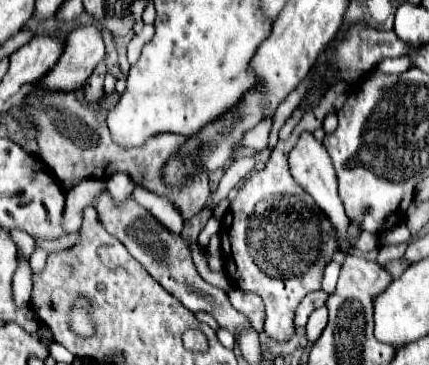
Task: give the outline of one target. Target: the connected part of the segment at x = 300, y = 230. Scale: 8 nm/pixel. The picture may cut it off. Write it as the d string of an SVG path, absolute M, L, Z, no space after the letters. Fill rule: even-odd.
M332 85L326 95L318 101L318 105L314 105L312 109L306 109L300 123L296 125L294 133L290 135L290 139L286 141L278 141L278 145L274 147L266 167L254 175L250 175L244 185L240 187L238 195L230 201L230 209L222 219L222 247L224 257L226 257L226 271L230 281L234 283L234 287L242 289L242 291L252 291L258 293L264 299L266 305L266 325L264 331L270 339L276 341L286 341L294 335L294 311L298 307L298 303L310 293L320 289L320 281L322 281L322 273L326 263L332 261L334 253L340 249L338 247L338 235L336 229L332 227L328 215L316 207L316 203L312 201L312 197L292 179L290 169L288 169L288 155L292 151L292 147L296 145L298 137L302 131L314 131L318 127L322 127L322 121L328 113L338 113L344 105L348 97L348 89L344 85ZM258 263L264 263L264 271L258 267Z

